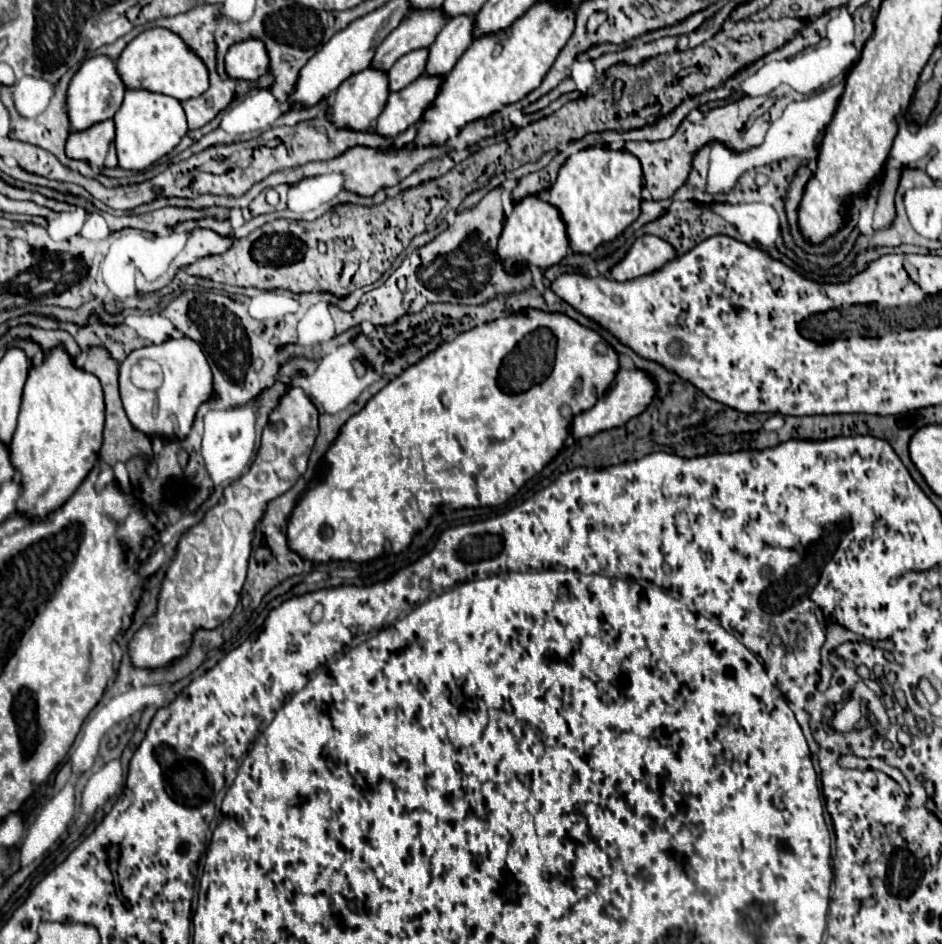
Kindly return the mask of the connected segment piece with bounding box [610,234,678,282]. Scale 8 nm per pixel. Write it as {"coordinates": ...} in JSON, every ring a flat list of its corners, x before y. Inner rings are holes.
{"coordinates":[[646,234,634,242,634,246,626,254,626,258,618,266,612,268,610,276,618,282,634,280,634,278,660,270,662,266,672,262,676,256,678,256,678,252,668,242,664,242,658,236]]}

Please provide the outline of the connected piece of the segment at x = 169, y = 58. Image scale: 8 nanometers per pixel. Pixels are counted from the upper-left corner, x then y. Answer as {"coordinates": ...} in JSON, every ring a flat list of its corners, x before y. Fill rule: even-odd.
{"coordinates":[[166,28,146,30,138,38,134,38,116,60,116,72,126,90,158,92,172,96,180,102,196,98,208,88,208,70,202,60,198,60,198,56,194,56,194,52,186,48,180,36,172,34]]}

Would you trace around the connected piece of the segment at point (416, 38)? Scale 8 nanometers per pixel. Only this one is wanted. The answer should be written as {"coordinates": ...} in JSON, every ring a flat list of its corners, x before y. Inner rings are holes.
{"coordinates":[[440,8,410,12,400,22,400,26,392,30,386,40,376,48,370,66,380,72,388,72,400,56,418,48,428,48,446,22,448,20,446,16,442,16]]}

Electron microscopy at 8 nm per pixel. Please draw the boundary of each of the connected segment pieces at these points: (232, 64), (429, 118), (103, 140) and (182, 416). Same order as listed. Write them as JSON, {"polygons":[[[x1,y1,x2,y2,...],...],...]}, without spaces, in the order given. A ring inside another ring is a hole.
{"polygons":[[[246,40,234,44,226,54,226,74,234,80,258,80,268,72,266,48,260,40]],[[536,2,510,30,474,40,456,62,456,66,444,76,434,102,424,110,412,146,444,146,448,138,456,136,468,122,488,118,494,112,500,112,504,106,528,96,540,86,558,52,572,36,572,30,572,8,568,8,566,4,562,4,560,8,554,4]],[[104,120,86,132,70,134,66,142,66,156,84,160,98,168,114,168,118,164,114,148,114,120]],[[170,338,160,346,148,346,148,348,134,350,120,364,120,396,122,396,126,416,134,430,140,430,150,438,162,436,164,440,184,440,192,428,198,406,210,400,212,394,214,394,212,370,200,346,194,344,194,340,190,338],[140,358,150,358,162,364,164,384,154,392,140,390,130,380,130,368]]]}

